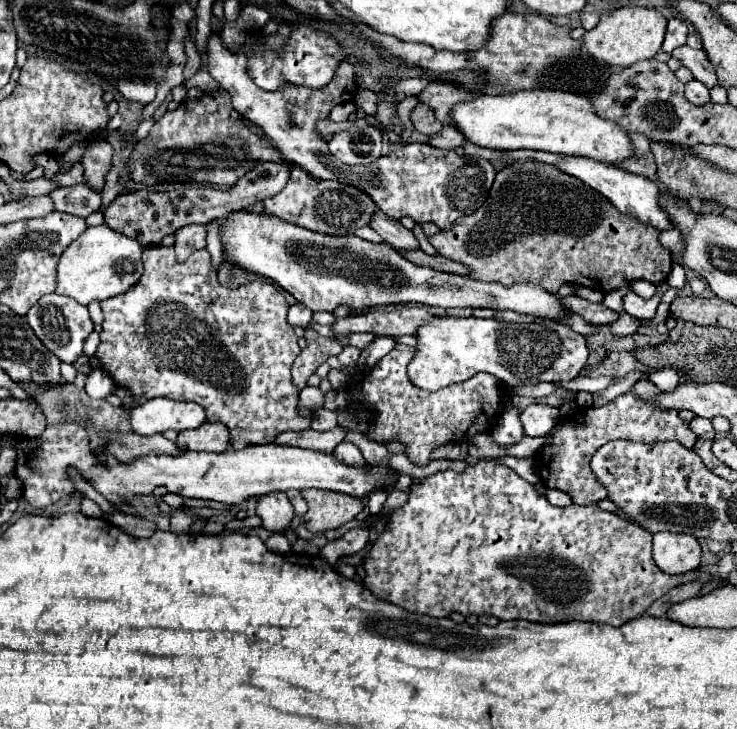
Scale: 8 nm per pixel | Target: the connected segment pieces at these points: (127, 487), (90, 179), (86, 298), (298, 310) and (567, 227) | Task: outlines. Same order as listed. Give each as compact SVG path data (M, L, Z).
M55 423L47 425L39 437L19 437L13 439L13 449L17 451L15 475L23 483L23 499L35 507L43 509L65 497L85 497L71 483L67 469L73 467L87 479L107 501L113 505L125 505L133 497L143 497L153 493L155 487L165 487L169 493L193 499L211 499L227 505L239 505L249 497L261 497L271 491L289 489L325 489L335 493L345 493L363 499L371 491L391 491L397 485L397 477L391 477L393 467L387 463L353 467L337 459L333 453L299 449L291 445L253 445L241 451L227 449L223 453L197 453L183 451L179 455L141 455L131 463L117 463L115 467L105 467L95 459L89 449L89 433L77 423Z
M97 141L87 145L81 163L85 167L85 183L91 189L99 191L105 185L105 175L111 169L111 157L113 157L113 147L107 141Z
M107 225L87 227L83 235L79 235L71 247L63 253L59 267L57 267L57 293L75 299L81 305L91 301L103 301L115 295L129 291L143 275L143 261L141 261L143 247L129 239L123 233L111 231Z
M296 302L289 308L289 323L292 327L301 326L305 328L312 321L312 314L313 312L309 309L305 313L305 305Z
M517 161L497 173L483 207L473 215L459 217L451 229L441 229L429 237L429 243L445 259L465 265L471 279L533 281L551 293L569 283L607 293L637 279L659 285L669 277L671 253L659 243L657 235L655 227L619 213L595 189L563 175L553 165Z

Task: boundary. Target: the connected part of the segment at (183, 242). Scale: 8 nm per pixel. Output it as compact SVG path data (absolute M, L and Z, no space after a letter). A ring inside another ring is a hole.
M191 225L191 227L181 227L175 233L175 253L179 261L185 261L193 251L203 249L207 237L207 227L205 225Z

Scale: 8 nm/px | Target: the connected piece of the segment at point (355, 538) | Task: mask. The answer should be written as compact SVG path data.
M355 527L351 531L347 531L341 539L337 541L331 541L327 543L319 555L329 563L329 565L335 565L337 563L337 557L343 557L343 555L355 555L359 551L363 551L363 547L369 543L369 531L365 527Z

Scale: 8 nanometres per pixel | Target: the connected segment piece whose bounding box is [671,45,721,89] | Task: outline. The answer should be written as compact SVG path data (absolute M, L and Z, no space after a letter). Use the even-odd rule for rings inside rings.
M687 45L683 47L677 47L673 53L671 53L675 59L679 59L687 69L691 69L693 77L697 81L701 81L703 85L707 85L707 89L713 89L717 85L721 85L721 81L717 79L717 73L715 73L715 67L711 65L707 53L701 49L691 49Z

